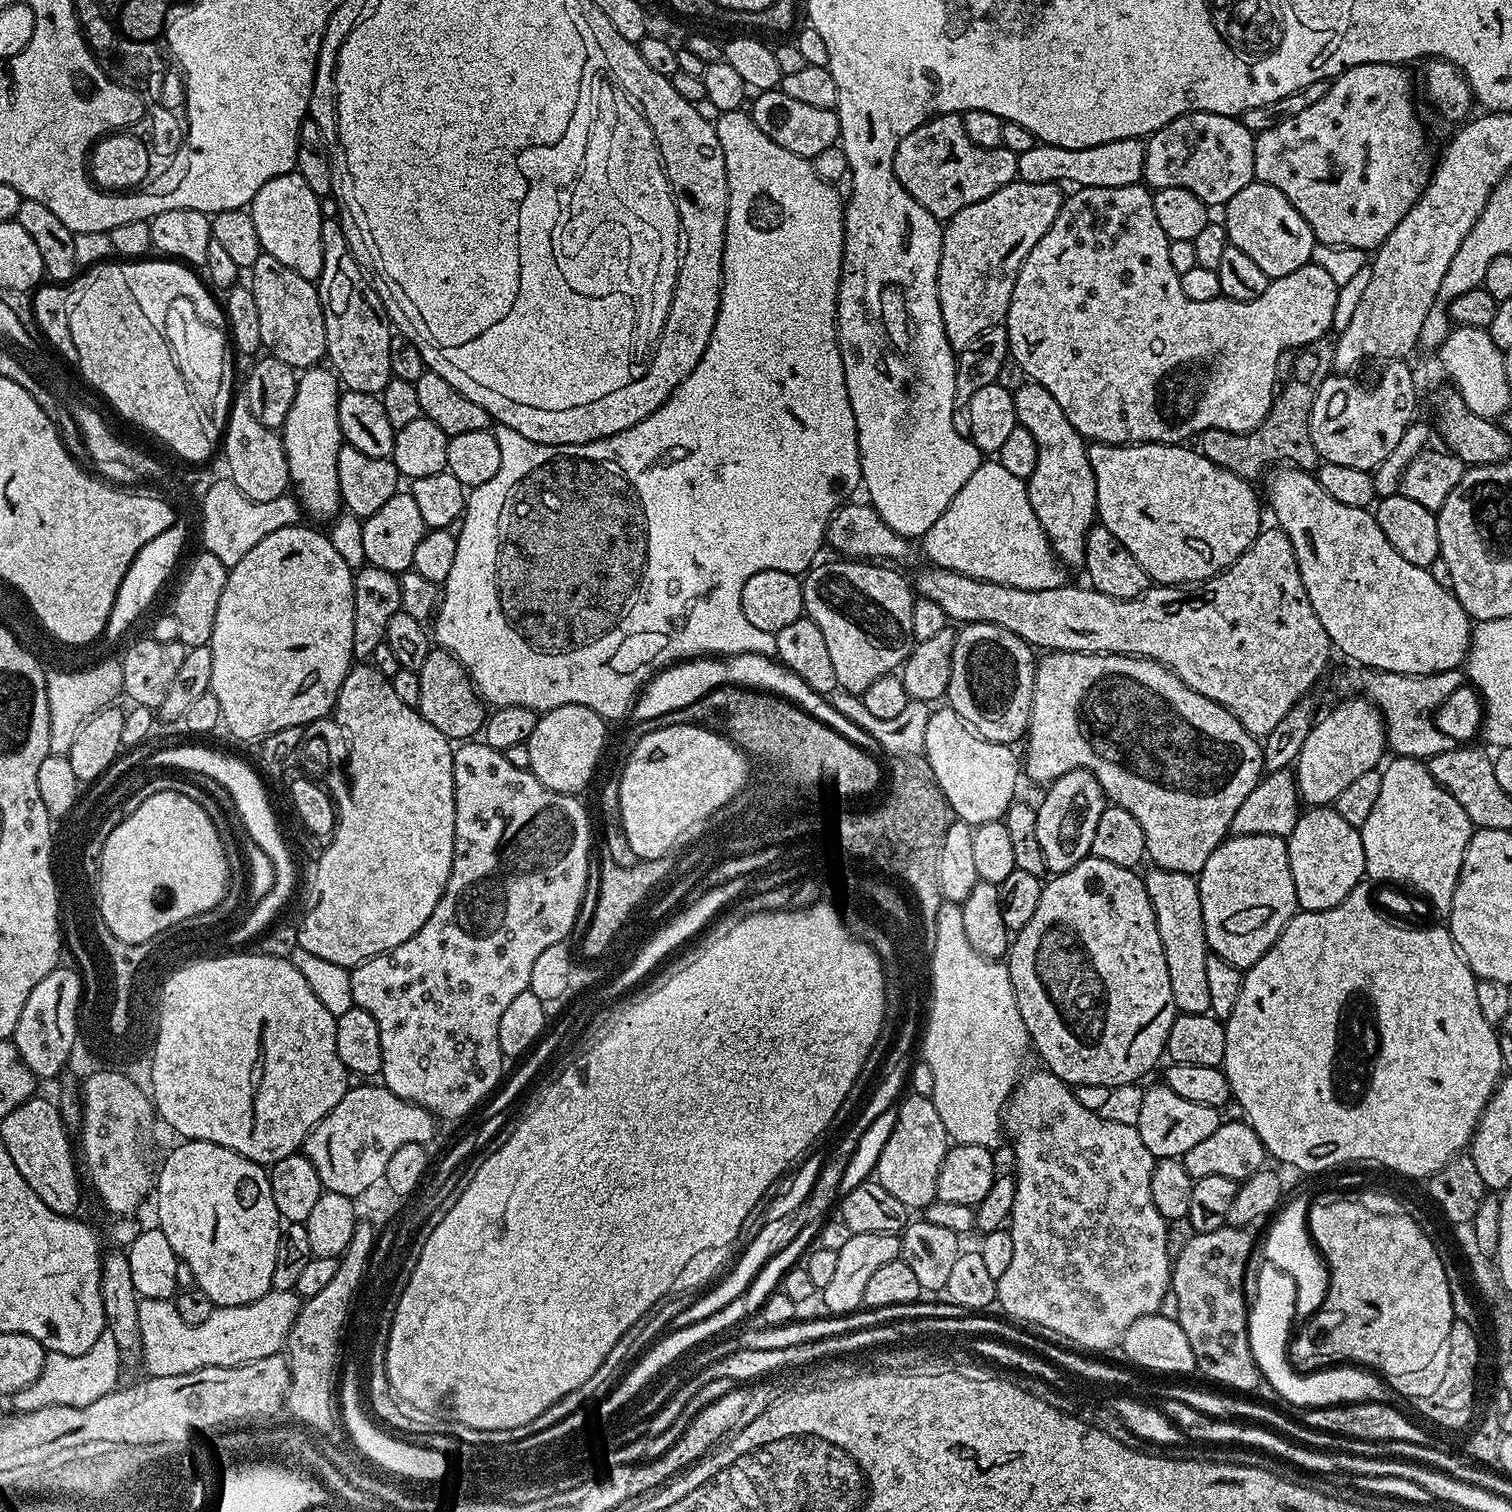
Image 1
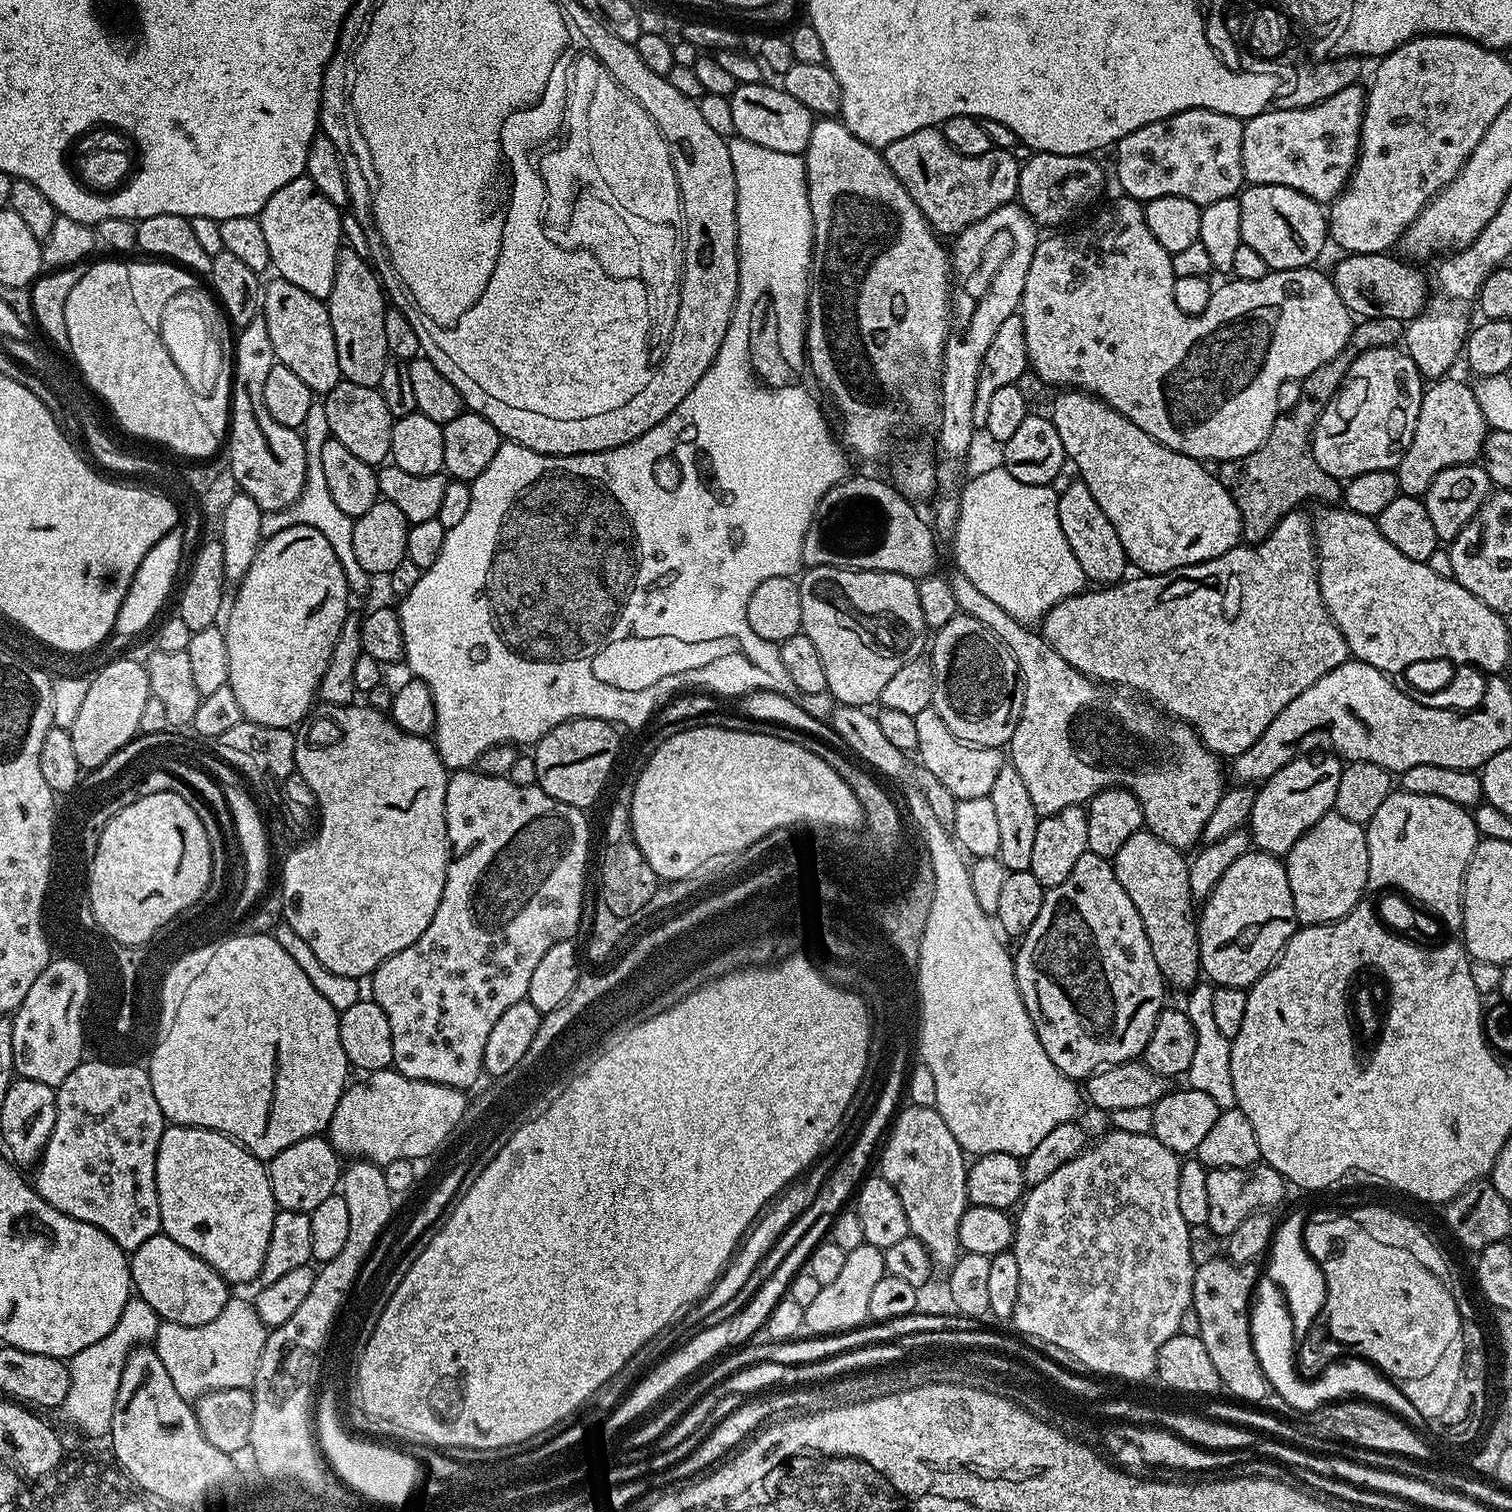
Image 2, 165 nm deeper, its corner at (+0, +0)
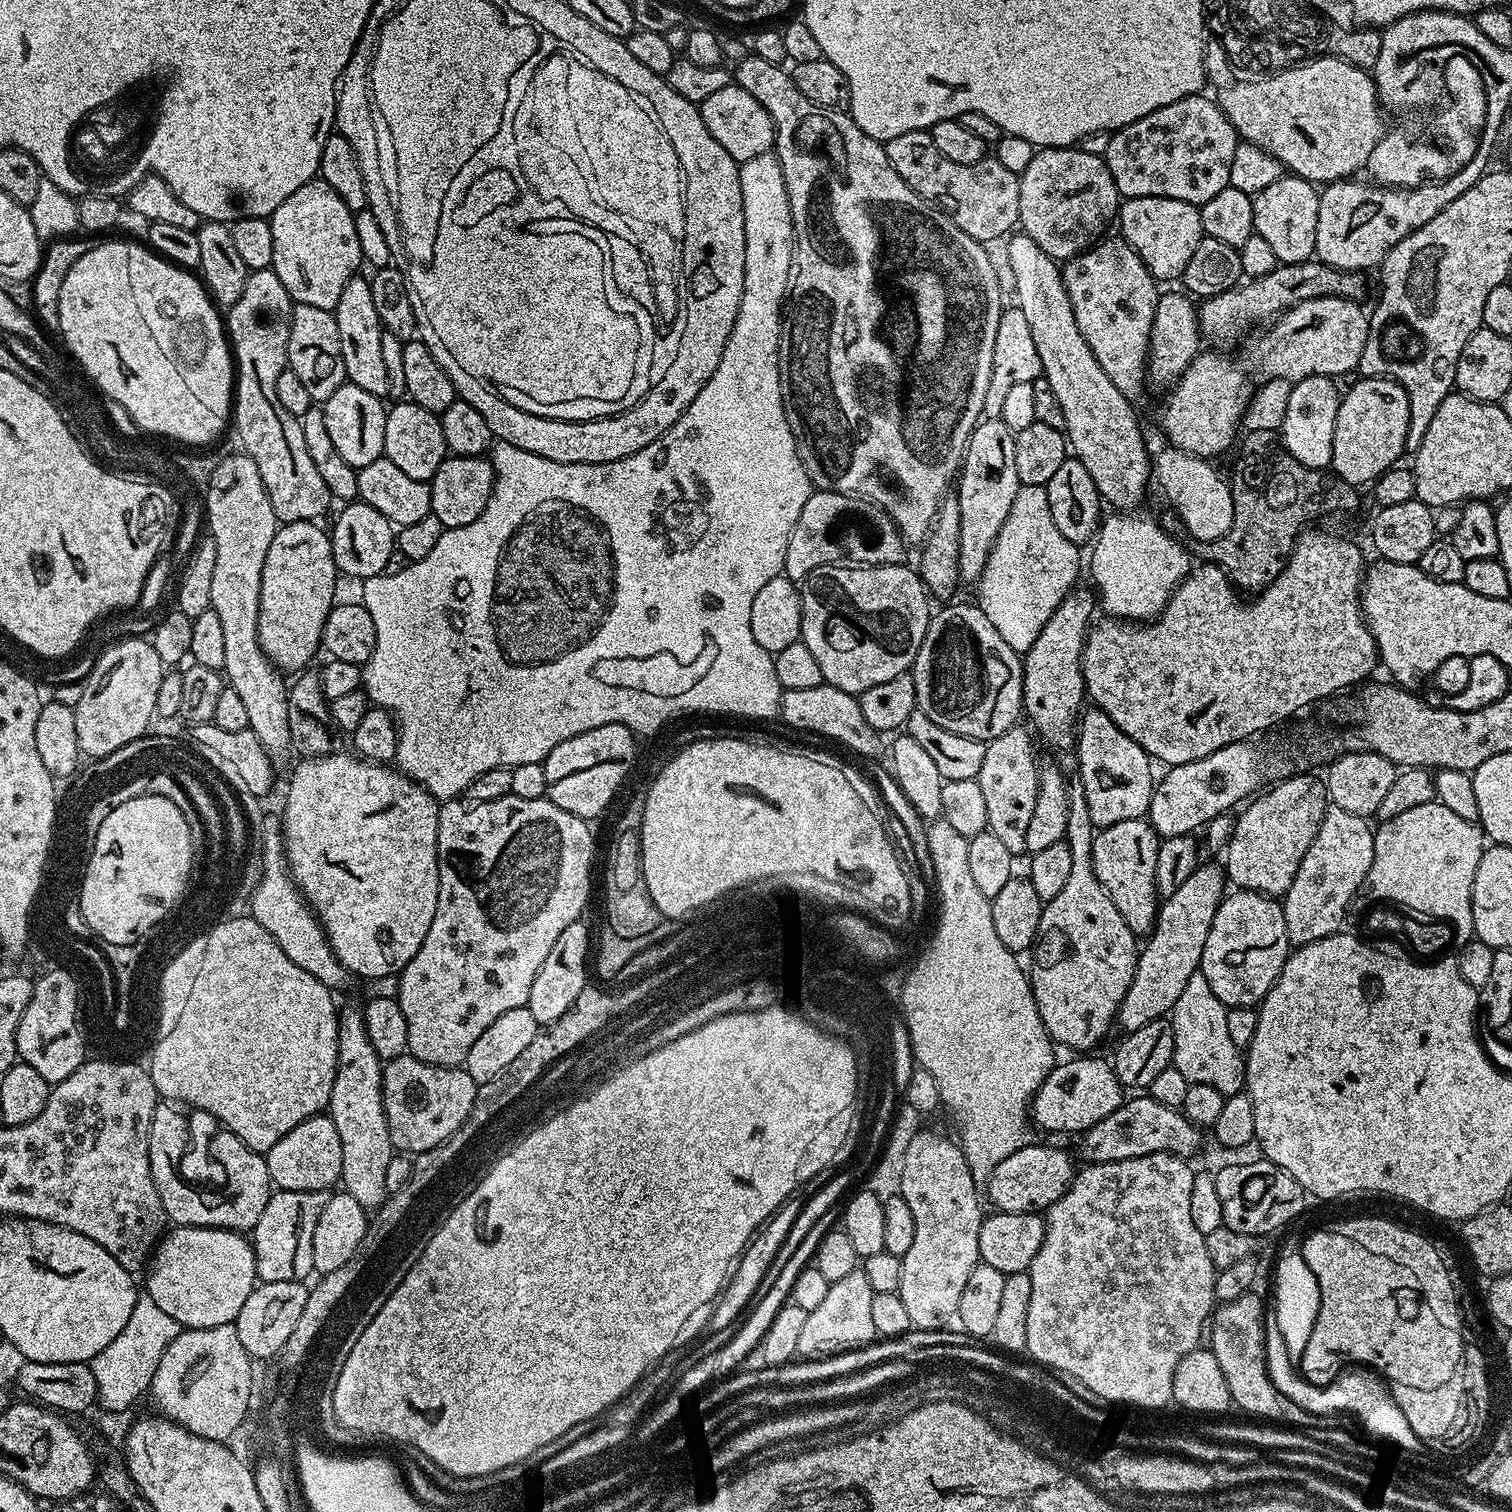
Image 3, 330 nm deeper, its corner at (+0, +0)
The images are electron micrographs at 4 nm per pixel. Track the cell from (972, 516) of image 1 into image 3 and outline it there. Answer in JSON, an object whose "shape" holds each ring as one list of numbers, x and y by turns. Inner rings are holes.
{"shape":[[1043,484,1023,485,1014,498,1014,504,1010,506,1010,514,1006,514,1006,522,1002,522,1002,530,998,530,998,538,990,550,984,572,974,588,977,596,975,599,982,614,990,618,994,630,1002,634,1002,642,1006,642,1010,650,1021,654,1028,652,1030,646,1034,646,1034,638,1042,634,1042,626,1050,622,1050,614,1058,610,1058,602,1066,598,1069,590,1077,587,1079,580,1076,579,1080,576,1080,552,1081,549,1072,544,1070,538,1065,538,1058,526,1054,526,1047,487]]}

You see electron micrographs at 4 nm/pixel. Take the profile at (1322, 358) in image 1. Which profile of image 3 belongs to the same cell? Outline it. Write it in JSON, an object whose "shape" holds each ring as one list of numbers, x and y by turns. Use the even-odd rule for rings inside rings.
{"shape":[[1254,429,1245,436,1239,441,1240,457,1230,475,1234,522,1225,536,1201,547,1199,559,1223,568,1241,593,1259,594,1282,574,1297,536,1311,520,1331,512,1352,512,1359,506,1360,496,1335,472,1302,466,1298,458,1284,451,1275,431]]}

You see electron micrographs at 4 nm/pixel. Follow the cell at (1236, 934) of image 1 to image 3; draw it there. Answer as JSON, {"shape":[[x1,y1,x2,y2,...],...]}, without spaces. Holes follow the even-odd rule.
{"shape":[[1232,890,1221,900,1214,914,1214,922,1210,922,1210,935,1206,937,1206,946,1202,949,1200,971,1210,982,1215,997,1220,999,1227,1009,1256,1008,1274,986,1282,966,1288,961,1289,951,1285,905,1279,899,1264,896,1260,892]]}

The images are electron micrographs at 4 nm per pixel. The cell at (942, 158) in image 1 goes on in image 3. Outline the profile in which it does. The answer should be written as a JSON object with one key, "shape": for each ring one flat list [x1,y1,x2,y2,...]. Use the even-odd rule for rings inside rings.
{"shape":[[931,131,898,134,884,144,890,166,913,190,929,204,945,212,958,230,966,230,970,238,981,242,1007,237,1019,225,1019,182,1020,177,1012,173,1000,160,985,158,974,162,974,166,961,166,950,162,934,146]]}

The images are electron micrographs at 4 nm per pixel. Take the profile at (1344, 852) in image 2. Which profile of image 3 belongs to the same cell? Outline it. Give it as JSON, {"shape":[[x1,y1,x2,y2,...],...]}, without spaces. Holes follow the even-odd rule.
{"shape":[[1329,807,1322,818,1322,826,1318,826,1318,834,1314,842,1310,842,1310,850,1306,850,1306,858,1298,866,1298,874,1294,874,1294,882,1290,882,1290,890,1286,897,1286,915,1288,918,1288,943,1292,946,1309,944,1341,931,1344,915,1348,912,1348,903,1356,896,1356,891,1364,888,1364,879,1374,862,1374,828,1365,817,1346,814,1346,810]]}

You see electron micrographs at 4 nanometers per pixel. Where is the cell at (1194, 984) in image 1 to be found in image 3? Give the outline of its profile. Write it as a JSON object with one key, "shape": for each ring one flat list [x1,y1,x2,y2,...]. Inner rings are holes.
{"shape":[[1147,819,1118,822,1109,828,1101,828,1092,837,1092,869,1102,882,1110,902,1118,906,1118,914,1126,918,1126,926,1144,938,1156,926,1158,897,1156,895,1156,867,1158,866,1158,846,1161,837,1157,836]]}

